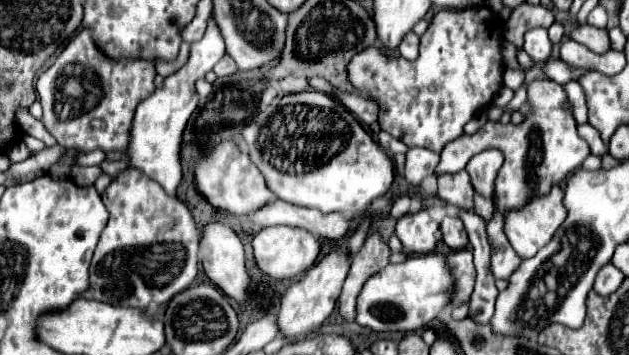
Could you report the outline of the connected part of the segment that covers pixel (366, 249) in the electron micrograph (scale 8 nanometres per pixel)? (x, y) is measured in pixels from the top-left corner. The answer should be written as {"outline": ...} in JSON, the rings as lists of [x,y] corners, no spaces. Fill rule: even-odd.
{"outline":[[[379,235],[367,237],[361,251],[351,261],[351,269],[347,273],[347,279],[343,283],[343,291],[339,297],[339,311],[345,317],[345,321],[355,319],[355,299],[363,283],[371,275],[387,267],[387,263],[389,263],[389,247],[381,241]]]}

